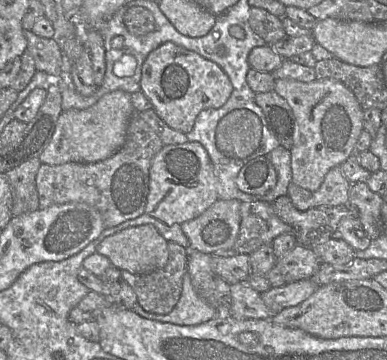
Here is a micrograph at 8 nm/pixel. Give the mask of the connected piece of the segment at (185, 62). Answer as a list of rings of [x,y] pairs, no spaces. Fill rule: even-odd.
[[[166,42],[152,51],[144,61],[141,91],[169,127],[187,135],[202,110],[218,109],[228,101],[233,86],[227,74],[216,63],[173,42]]]

